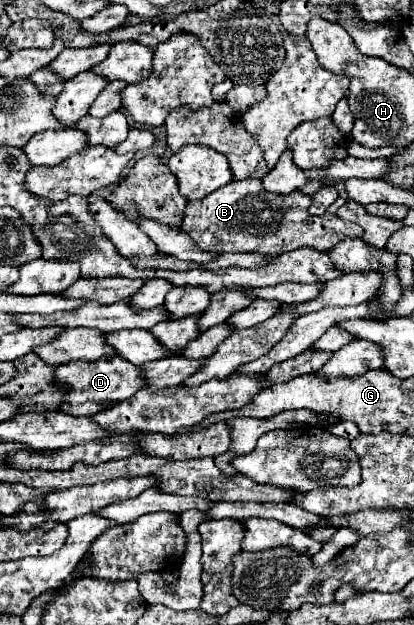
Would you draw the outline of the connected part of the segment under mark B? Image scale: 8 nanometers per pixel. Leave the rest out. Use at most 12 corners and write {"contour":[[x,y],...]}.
{"contour":[[259,179],[189,201],[181,231],[209,253],[329,251],[357,223]]}

